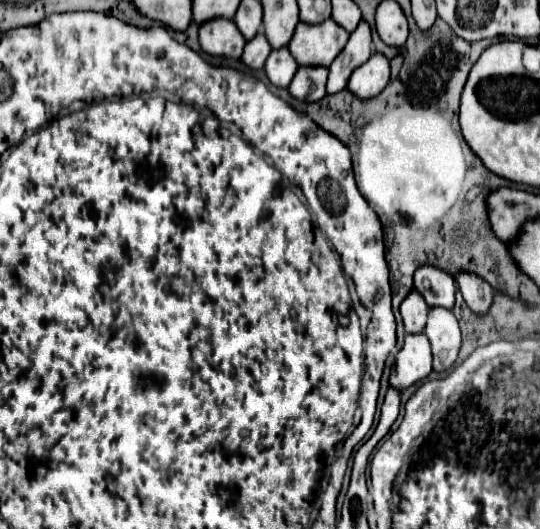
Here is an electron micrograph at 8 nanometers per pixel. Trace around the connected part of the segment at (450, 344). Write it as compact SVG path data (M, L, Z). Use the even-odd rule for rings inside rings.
M444 307L430 309L424 333L432 345L434 371L440 373L450 369L458 357L460 343L462 343L458 319L454 317L454 313Z

